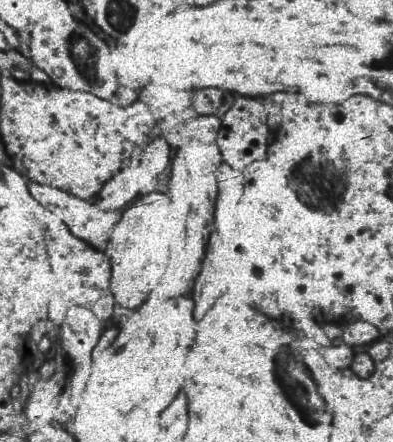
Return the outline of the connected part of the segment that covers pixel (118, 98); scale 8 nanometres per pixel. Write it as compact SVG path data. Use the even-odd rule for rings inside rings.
M119 85L119 89L117 89L117 93L115 93L115 97L111 99L115 105L121 105L121 107L125 107L125 105L131 105L135 99L139 97L139 93L135 91L135 89L131 89L131 87L125 87L125 85Z

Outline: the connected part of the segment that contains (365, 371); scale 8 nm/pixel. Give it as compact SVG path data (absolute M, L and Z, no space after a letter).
M361 351L361 353L355 355L355 361L353 361L351 369L355 371L355 375L359 375L359 377L365 379L367 375L371 375L371 371L375 371L375 361L369 357L369 353Z

